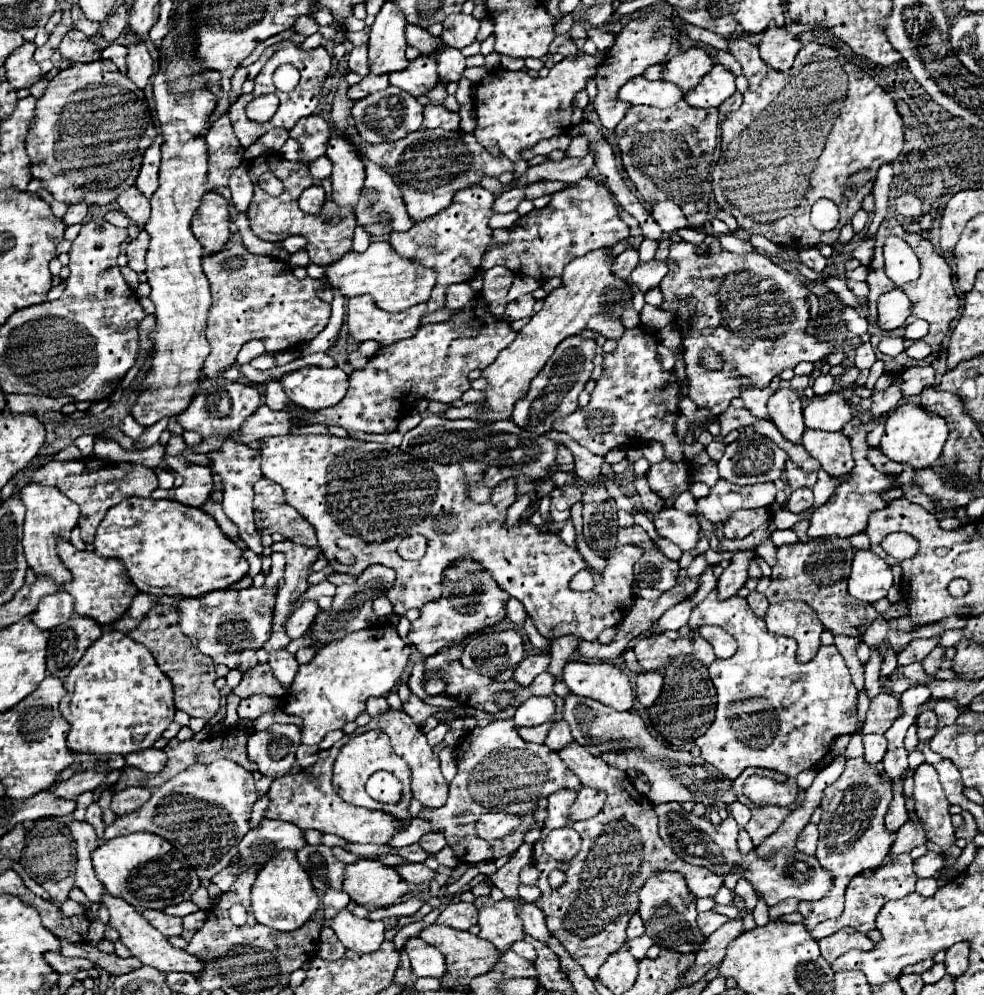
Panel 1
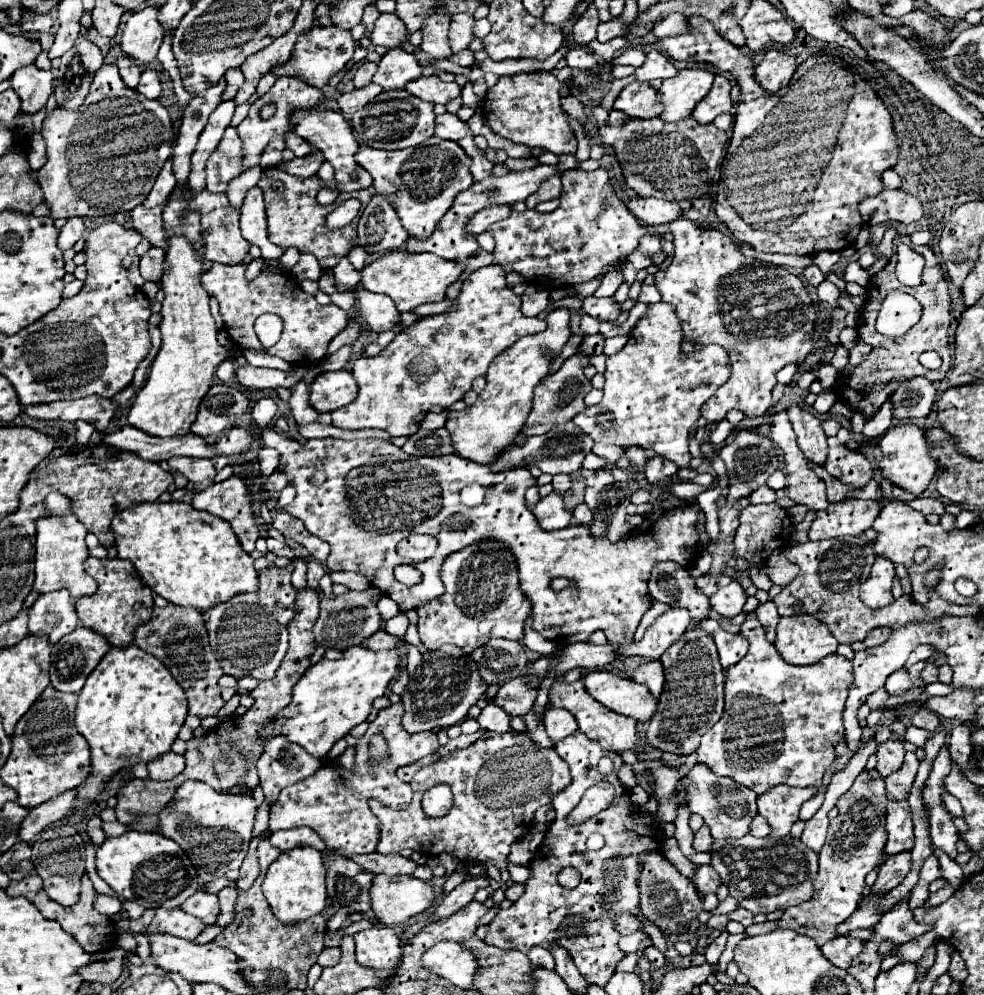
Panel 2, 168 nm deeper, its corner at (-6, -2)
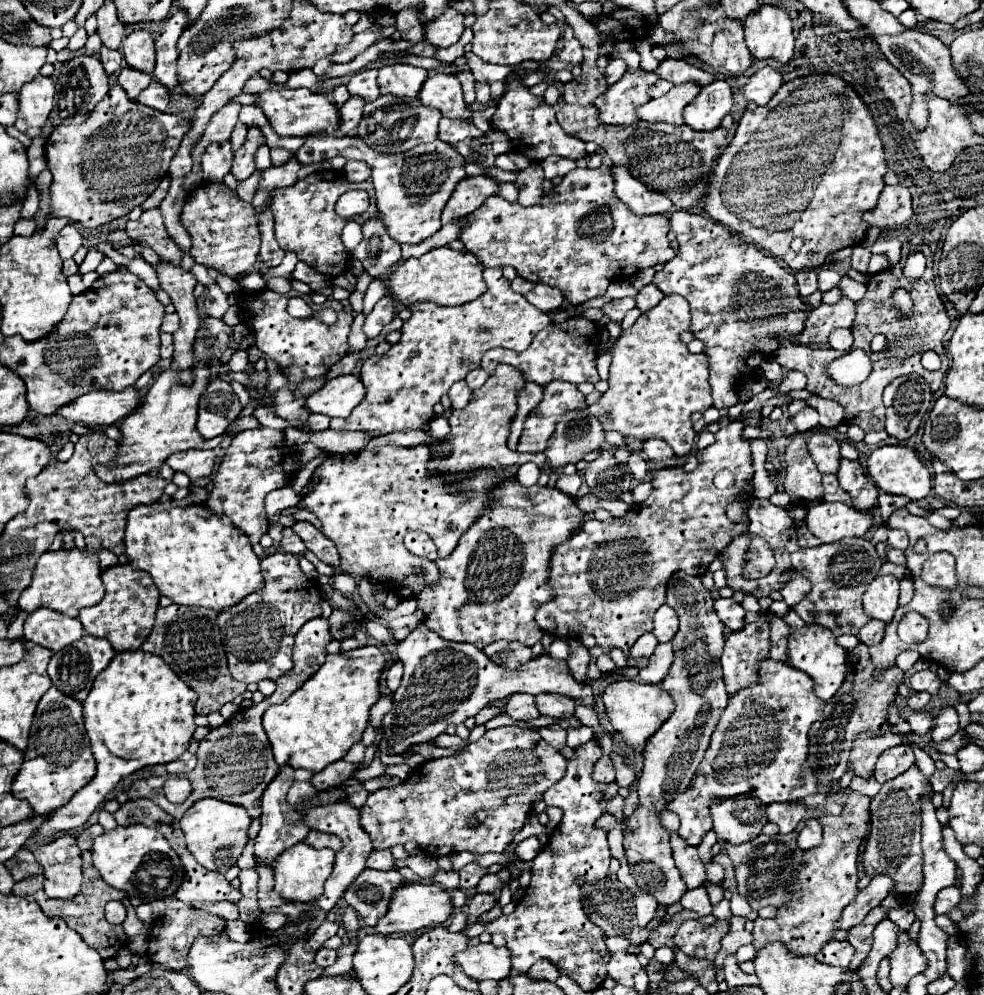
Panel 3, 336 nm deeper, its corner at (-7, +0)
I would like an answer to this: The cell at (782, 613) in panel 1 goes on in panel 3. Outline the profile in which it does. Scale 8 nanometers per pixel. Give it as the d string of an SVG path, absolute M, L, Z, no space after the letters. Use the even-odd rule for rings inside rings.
M806 626L806 628L794 628L790 638L788 638L788 648L790 648L790 666L806 672L814 680L814 694L826 702L830 700L836 690L844 682L846 674L846 650L836 644L836 636L822 626Z

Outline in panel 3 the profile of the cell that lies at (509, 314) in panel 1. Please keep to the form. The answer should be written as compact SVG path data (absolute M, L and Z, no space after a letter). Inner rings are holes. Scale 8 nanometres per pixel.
M536 284L528 294L526 294L526 300L530 304L534 304L536 308L540 308L542 312L552 312L556 308L562 306L564 302L564 294L548 284Z

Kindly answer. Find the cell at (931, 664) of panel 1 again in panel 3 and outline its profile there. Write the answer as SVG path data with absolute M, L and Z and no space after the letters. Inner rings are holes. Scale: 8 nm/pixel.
M922 670L922 672L914 672L910 676L910 688L914 692L930 692L930 694L938 694L940 688L940 678L936 672L932 670Z

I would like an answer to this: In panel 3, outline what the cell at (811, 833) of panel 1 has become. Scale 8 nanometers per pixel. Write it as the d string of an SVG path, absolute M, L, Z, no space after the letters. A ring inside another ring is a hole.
M808 818L804 828L798 834L798 846L802 850L810 850L816 848L820 842L822 842L822 826L816 818Z

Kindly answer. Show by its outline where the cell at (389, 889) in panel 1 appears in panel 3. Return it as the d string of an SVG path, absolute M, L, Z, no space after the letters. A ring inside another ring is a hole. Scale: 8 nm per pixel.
M410 882L404 886L404 890L396 890L396 898L392 898L392 906L388 914L374 926L376 934L410 934L422 928L434 928L444 924L452 914L452 898L450 894L438 886L438 884L422 884L422 882Z

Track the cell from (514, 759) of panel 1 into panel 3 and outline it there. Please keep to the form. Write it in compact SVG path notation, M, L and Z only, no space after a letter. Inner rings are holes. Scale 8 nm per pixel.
M504 726L488 730L478 742L454 756L428 760L410 776L410 798L368 798L360 810L360 826L376 850L414 840L430 856L456 852L504 852L524 826L532 804L556 784L566 770L566 758L534 730ZM480 808L488 812L486 826L470 828L466 820Z

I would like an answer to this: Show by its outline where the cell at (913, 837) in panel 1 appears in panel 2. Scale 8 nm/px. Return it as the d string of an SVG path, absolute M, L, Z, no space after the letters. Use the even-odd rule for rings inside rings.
M903 850L899 854L887 856L885 862L879 868L879 876L877 882L873 884L873 892L889 892L895 886L899 886L903 882L903 878L909 874L911 870L911 852Z

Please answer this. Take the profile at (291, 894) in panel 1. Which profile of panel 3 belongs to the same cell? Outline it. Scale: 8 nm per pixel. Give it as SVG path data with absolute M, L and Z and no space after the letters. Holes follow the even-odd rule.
M304 842L292 846L292 850L286 850L286 852L280 854L280 858L276 858L276 862L274 862L276 892L278 892L284 900L314 902L314 900L322 894L326 878L332 874L334 856L336 856L336 852L330 850L330 848L316 850L316 848L312 848L310 844L304 844Z

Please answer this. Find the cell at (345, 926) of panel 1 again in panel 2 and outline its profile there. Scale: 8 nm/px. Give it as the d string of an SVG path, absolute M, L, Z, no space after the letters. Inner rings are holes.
M373 926L355 934L357 962L371 966L379 972L379 978L391 976L393 968L401 962L399 936L393 928Z

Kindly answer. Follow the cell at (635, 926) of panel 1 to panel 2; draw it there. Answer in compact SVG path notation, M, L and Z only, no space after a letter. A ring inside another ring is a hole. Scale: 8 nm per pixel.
M619 916L619 920L615 920L615 926L619 928L619 934L623 936L643 930L643 922L637 916Z

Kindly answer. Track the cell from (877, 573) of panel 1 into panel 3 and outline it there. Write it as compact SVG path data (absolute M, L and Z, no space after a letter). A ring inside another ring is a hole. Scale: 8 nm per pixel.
M878 576L864 592L864 612L886 624L892 622L892 616L898 608L898 580L894 576Z

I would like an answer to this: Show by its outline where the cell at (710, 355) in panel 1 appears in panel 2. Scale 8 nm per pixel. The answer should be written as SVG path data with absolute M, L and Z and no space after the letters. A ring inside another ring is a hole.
M667 302L649 304L647 314L631 330L629 342L623 346L623 350L607 358L603 400L597 406L591 406L585 412L577 414L573 418L573 424L577 424L581 432L591 436L593 442L597 444L613 444L621 448L629 446L649 448L655 454L675 462L679 468L689 468L691 426L699 420L699 410L705 404L705 400L709 400L711 394L723 382L727 382L731 374L731 360L729 354L719 346L705 346L699 352L691 352L689 356L683 356L679 346L681 346L681 324L675 316L675 308L671 308L671 304Z

